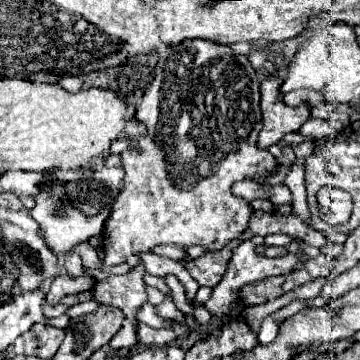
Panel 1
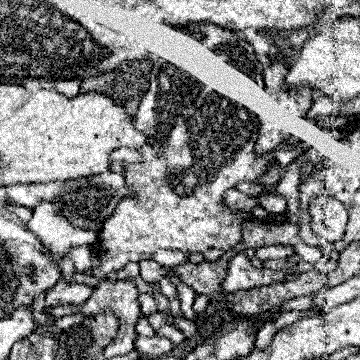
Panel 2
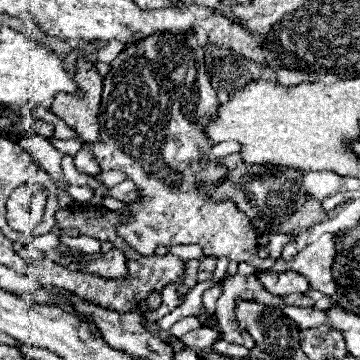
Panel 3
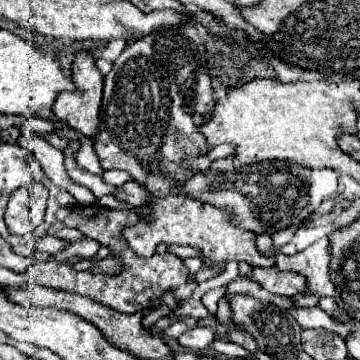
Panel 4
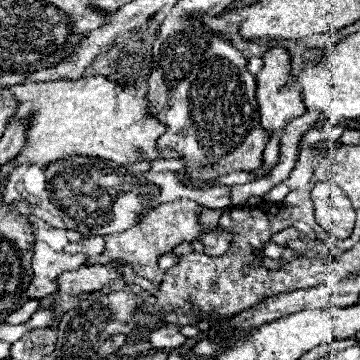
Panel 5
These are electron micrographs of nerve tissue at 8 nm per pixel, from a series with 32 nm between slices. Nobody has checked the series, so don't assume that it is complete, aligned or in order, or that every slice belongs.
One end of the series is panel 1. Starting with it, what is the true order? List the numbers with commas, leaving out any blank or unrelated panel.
1, 2, 3, 4, 5

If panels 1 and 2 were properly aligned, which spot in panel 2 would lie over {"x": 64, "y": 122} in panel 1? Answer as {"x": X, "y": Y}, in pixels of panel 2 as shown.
{"x": 60, "y": 131}

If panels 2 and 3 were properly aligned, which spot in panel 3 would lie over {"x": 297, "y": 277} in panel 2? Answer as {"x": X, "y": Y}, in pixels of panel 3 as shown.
{"x": 57, "y": 265}

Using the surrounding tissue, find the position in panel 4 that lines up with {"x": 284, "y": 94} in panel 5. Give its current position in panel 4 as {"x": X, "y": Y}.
{"x": 75, "y": 94}

